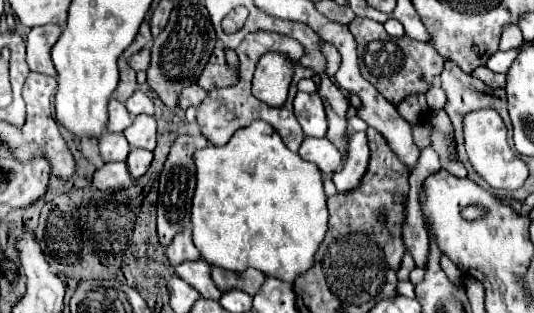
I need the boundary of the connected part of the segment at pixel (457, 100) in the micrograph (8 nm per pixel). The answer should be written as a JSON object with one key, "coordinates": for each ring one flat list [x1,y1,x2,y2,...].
{"coordinates":[[447,61,445,63,445,69,443,69,443,73,441,73,441,89,445,91,445,95,447,95,447,103,445,103,445,113,449,115,449,119,451,119,451,123,453,123,453,127,455,127,455,141,457,141,457,151,461,151,463,149,463,115,465,113,469,113,469,111,473,111,473,109,495,109,495,111,499,111,499,115,501,115,508,131,508,142,510,147,515,151,514,142,513,142,513,127,511,124,511,120,509,117,507,103,505,103,505,95,499,91,499,97,495,95,497,91,493,91,493,89,489,89,485,83,481,83,479,79,475,79,473,75,467,75,467,73,463,73,459,67,457,67,457,63,453,63,453,61]]}

